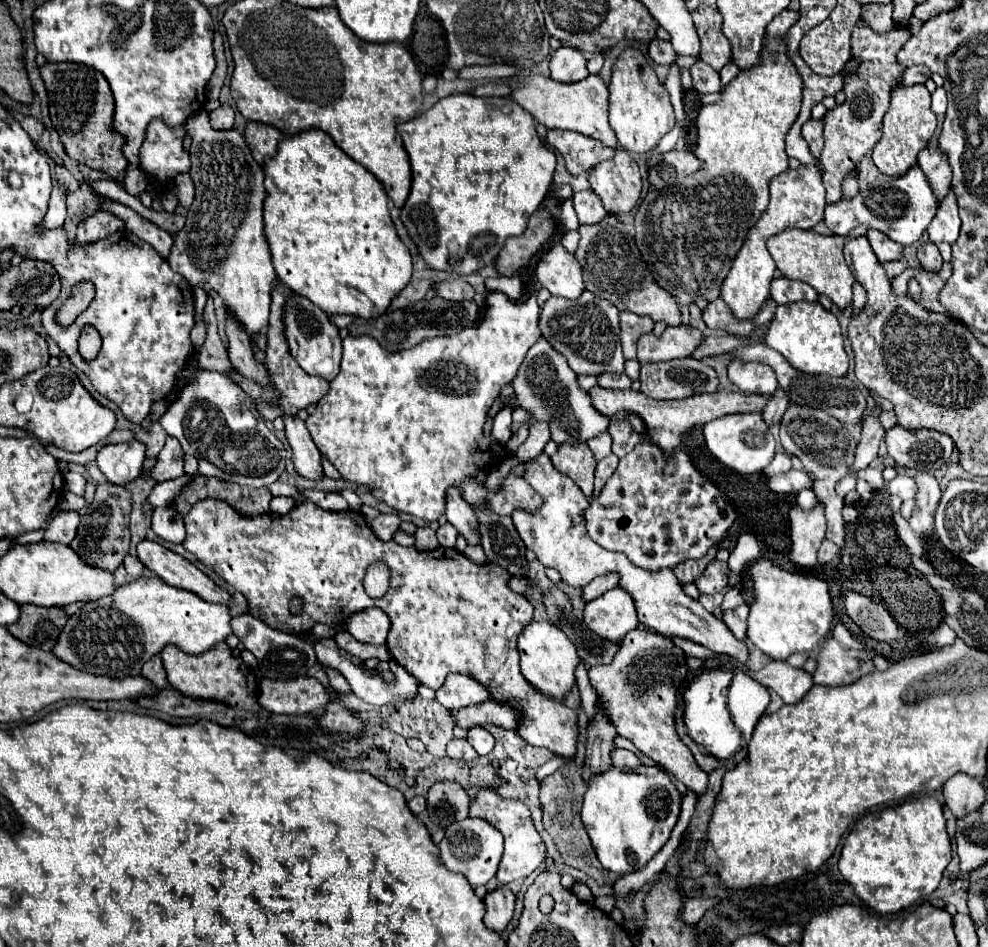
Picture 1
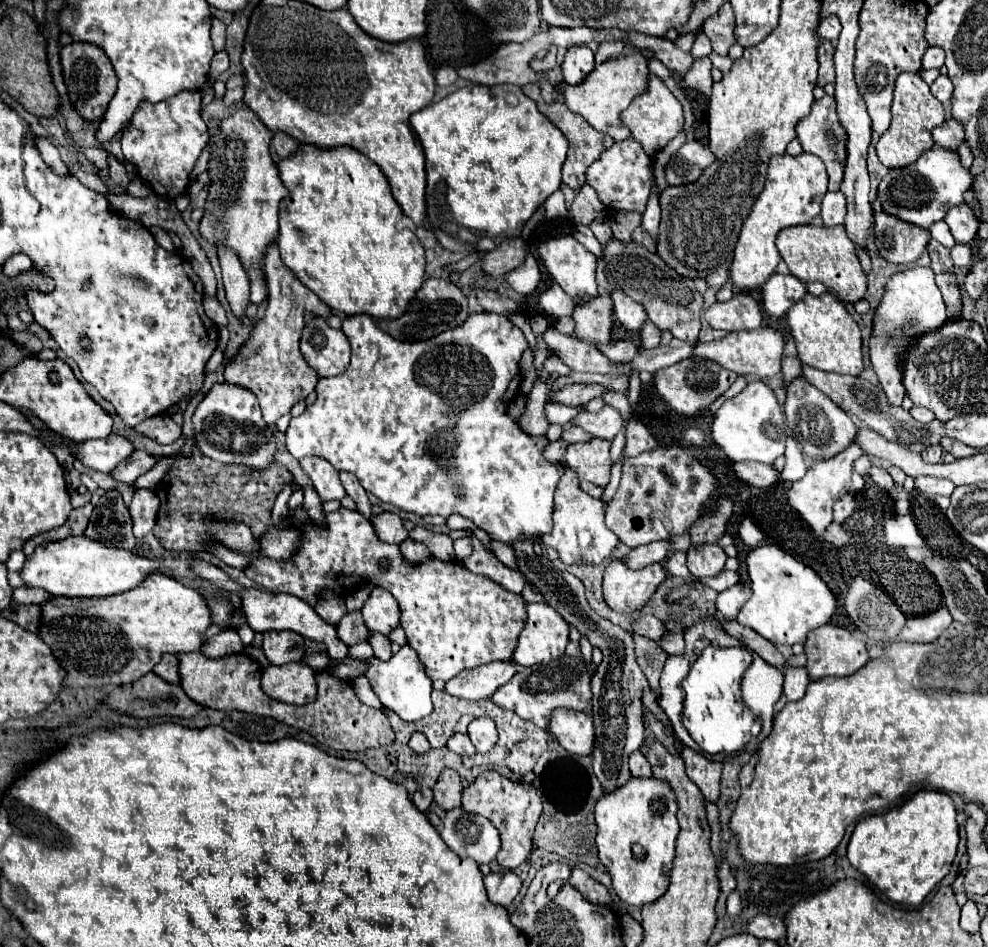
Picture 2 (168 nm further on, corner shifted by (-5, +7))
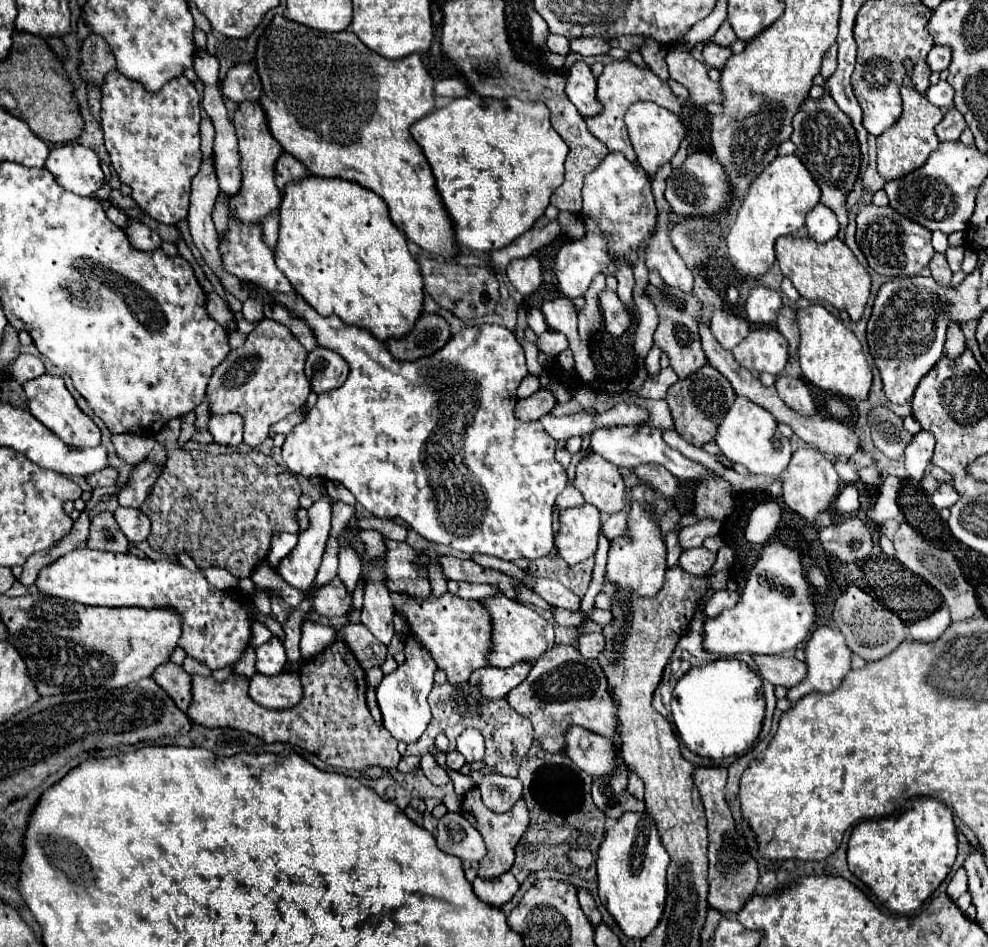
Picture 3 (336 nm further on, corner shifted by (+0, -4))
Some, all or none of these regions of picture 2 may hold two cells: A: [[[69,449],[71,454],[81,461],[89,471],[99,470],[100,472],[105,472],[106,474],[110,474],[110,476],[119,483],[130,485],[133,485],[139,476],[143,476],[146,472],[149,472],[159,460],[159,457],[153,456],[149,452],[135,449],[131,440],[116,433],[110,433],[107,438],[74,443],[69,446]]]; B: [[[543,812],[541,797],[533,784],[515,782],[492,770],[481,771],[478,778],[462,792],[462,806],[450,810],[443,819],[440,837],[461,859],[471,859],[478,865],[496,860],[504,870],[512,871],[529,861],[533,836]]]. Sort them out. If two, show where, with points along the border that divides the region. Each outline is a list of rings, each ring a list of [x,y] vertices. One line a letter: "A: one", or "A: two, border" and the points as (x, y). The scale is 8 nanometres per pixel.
A: two, border (135, 449), (122, 461), (110, 474)
B: two, border (461, 808), (483, 815), (497, 829), (500, 847), (495, 855), (495, 859)

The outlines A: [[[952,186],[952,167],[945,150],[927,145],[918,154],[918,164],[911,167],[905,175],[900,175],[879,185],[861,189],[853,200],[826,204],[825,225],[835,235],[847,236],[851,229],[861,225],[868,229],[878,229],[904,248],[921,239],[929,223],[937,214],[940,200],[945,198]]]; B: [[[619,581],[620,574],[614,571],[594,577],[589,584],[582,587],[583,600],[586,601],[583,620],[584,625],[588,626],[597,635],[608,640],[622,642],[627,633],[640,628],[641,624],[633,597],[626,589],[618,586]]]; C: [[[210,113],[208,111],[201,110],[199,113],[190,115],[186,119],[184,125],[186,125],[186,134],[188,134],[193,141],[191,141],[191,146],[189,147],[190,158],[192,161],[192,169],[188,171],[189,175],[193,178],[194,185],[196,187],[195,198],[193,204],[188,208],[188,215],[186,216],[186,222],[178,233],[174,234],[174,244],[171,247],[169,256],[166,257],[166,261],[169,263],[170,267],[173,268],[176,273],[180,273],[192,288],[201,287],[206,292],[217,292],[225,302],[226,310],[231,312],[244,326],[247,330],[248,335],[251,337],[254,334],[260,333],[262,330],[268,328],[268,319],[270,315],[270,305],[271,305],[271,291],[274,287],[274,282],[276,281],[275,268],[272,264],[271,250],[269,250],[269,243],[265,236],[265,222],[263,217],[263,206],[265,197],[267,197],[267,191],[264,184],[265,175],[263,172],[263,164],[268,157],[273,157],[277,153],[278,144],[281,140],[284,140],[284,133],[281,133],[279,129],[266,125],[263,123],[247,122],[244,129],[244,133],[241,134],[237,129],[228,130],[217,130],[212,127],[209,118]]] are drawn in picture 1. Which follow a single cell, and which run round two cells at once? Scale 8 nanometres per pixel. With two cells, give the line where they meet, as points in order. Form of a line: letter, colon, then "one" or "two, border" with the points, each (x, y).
A: two, border (918, 163), (932, 189), (940, 199)
B: two, border (617, 586), (601, 594), (586, 602)
C: two, border (243, 134), (252, 156), (262, 166)

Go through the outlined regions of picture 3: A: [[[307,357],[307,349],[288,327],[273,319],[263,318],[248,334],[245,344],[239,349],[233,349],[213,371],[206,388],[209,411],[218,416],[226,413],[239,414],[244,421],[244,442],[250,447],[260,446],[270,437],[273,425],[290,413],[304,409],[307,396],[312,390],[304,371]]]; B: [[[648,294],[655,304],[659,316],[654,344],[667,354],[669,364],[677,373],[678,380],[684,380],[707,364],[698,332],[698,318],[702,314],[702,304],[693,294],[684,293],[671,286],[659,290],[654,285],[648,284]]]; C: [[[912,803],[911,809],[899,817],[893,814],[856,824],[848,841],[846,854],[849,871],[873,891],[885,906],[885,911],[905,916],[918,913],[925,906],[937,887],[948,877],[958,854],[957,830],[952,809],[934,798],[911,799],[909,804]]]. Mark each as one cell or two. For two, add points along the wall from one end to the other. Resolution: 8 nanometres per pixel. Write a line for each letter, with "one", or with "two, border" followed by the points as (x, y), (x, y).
A: one
B: one
C: one

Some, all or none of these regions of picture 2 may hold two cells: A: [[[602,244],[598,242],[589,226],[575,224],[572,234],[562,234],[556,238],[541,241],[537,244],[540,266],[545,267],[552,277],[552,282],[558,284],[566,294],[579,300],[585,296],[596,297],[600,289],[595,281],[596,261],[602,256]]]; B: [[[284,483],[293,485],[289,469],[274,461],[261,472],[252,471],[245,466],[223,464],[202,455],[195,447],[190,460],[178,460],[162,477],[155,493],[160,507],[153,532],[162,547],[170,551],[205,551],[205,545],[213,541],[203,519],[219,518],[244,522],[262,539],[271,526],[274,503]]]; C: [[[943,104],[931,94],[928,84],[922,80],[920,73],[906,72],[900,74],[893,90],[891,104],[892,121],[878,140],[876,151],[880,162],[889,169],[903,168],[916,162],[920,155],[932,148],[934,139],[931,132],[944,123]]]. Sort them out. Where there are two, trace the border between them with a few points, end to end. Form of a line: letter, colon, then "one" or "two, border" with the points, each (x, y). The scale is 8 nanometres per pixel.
A: two, border (572, 234), (584, 245), (597, 256)
B: one
C: one

